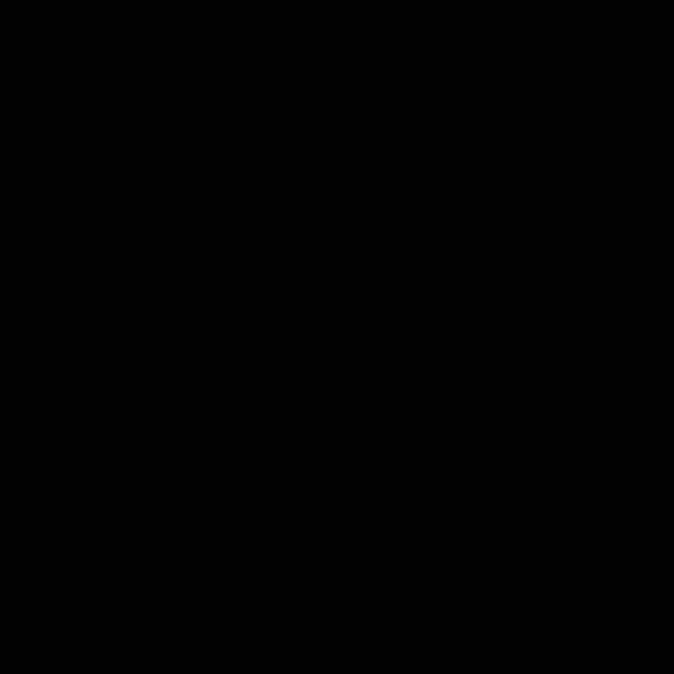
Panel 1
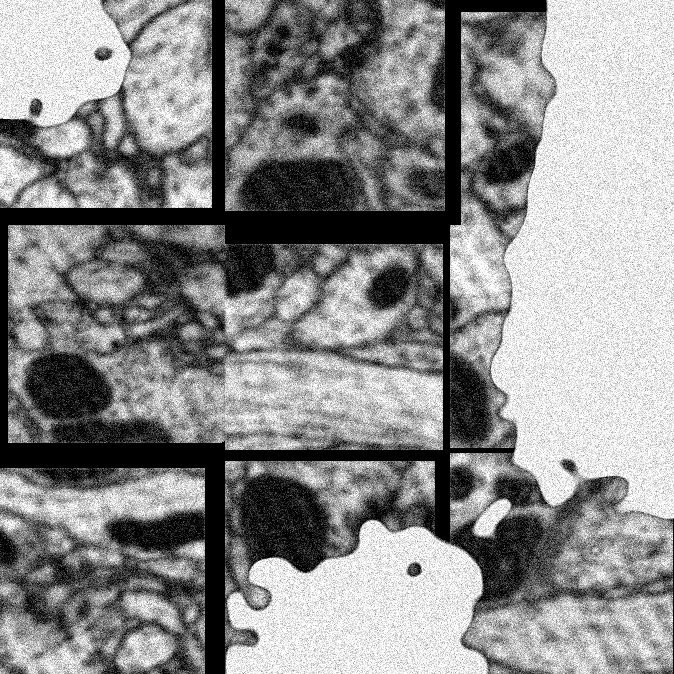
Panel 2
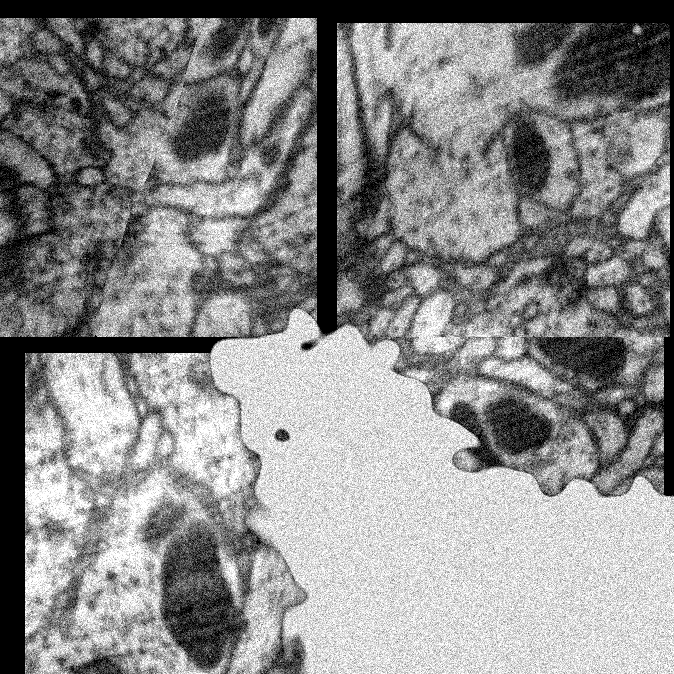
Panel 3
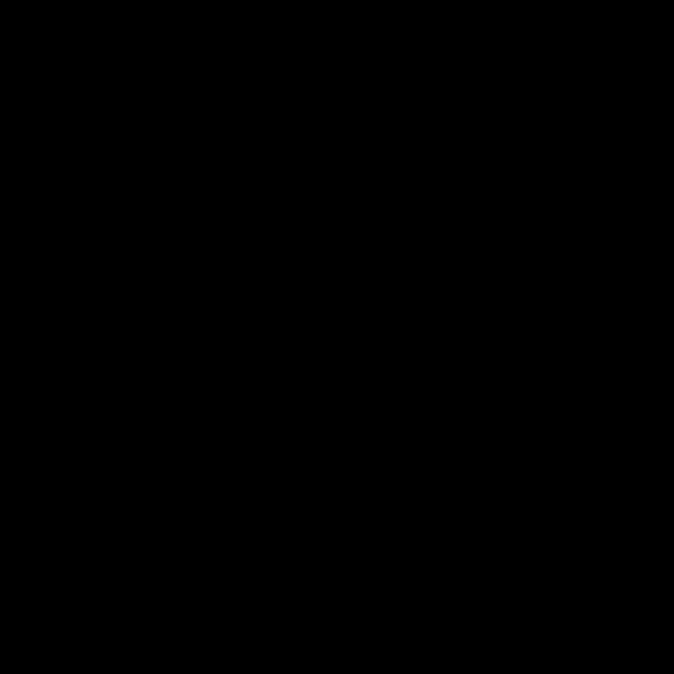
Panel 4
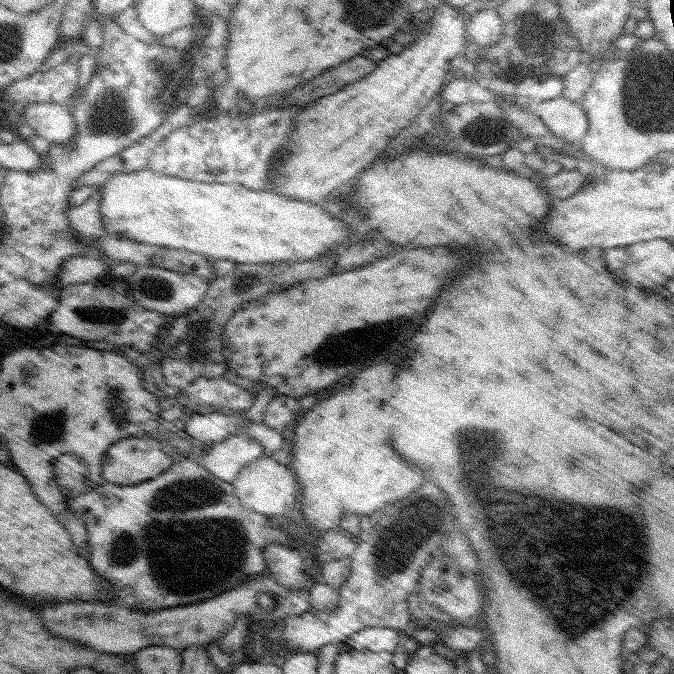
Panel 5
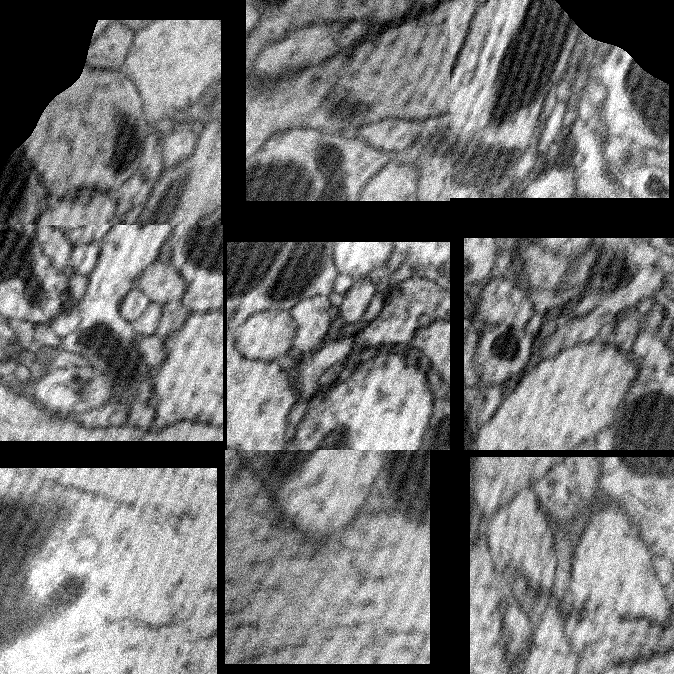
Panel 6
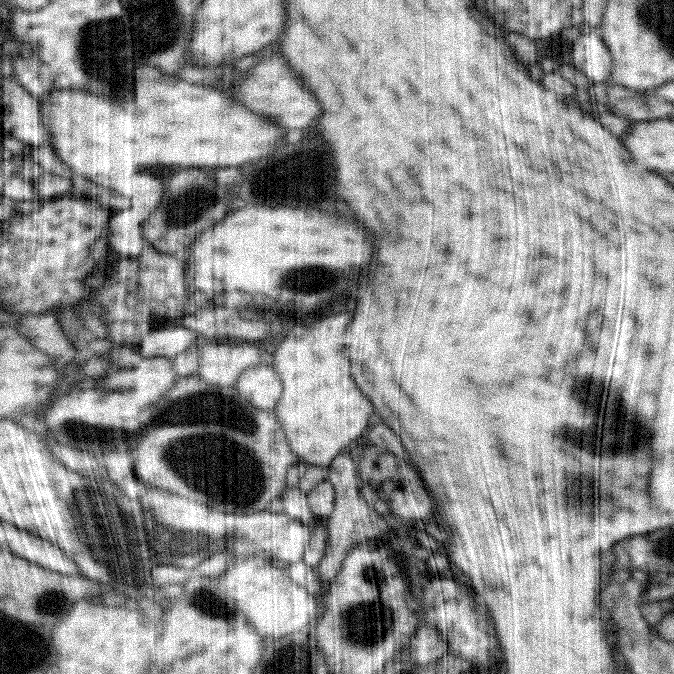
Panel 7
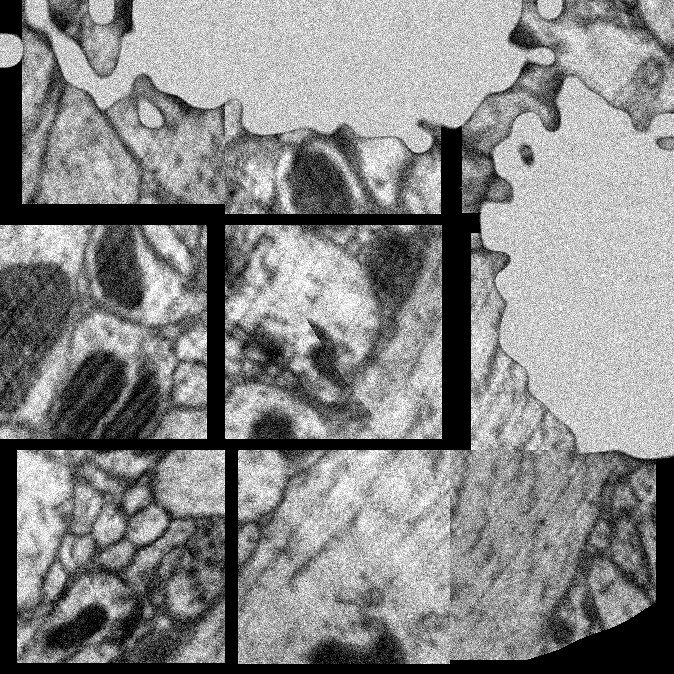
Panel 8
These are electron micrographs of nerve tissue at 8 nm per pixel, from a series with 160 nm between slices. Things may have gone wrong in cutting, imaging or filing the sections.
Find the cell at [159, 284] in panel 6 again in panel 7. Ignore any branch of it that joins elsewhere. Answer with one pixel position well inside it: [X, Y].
[295, 502]

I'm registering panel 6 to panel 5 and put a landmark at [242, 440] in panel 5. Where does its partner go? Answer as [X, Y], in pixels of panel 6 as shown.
[316, 343]

